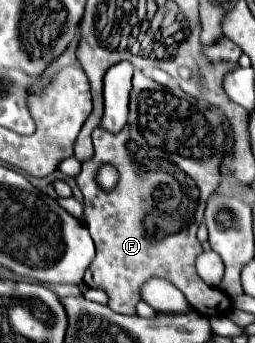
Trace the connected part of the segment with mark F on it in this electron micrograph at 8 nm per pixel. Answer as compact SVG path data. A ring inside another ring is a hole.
M139 68L133 72L133 90L129 100L129 122L117 132L105 132L103 128L93 130L95 156L83 162L81 174L75 178L79 190L83 192L85 204L85 224L97 248L95 260L85 272L85 282L89 288L99 288L109 296L107 306L117 314L135 314L137 302L141 302L141 286L151 278L165 278L175 284L189 304L203 316L227 316L231 310L231 300L225 292L207 286L195 272L195 258L201 254L201 244L195 236L197 226L203 222L205 202L219 184L219 164L225 154L227 126L221 110L205 104L205 100L195 100L183 90L169 90ZM101 164L113 164L119 172L117 188L103 190L97 184L97 172Z

